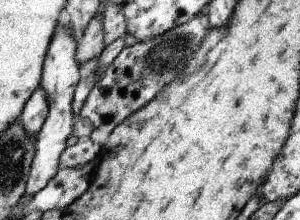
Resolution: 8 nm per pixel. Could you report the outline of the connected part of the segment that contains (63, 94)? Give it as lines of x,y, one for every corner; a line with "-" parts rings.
59,24
46,52
40,88
44,90
49,110
47,118
36,136
36,151
26,182
24,196
35,196
57,174
61,153
67,147
65,142
72,134
75,118
73,116
74,112
71,111
71,101
73,100
75,86
82,77
82,71
75,58
76,41
69,32
69,26

